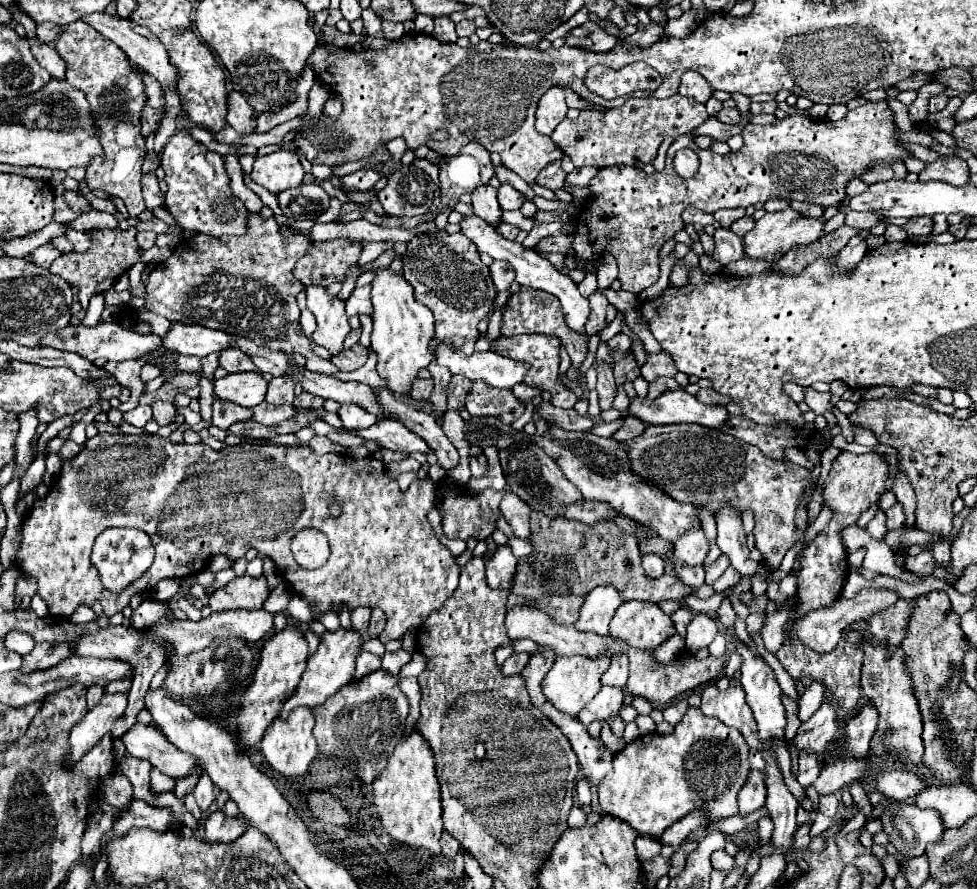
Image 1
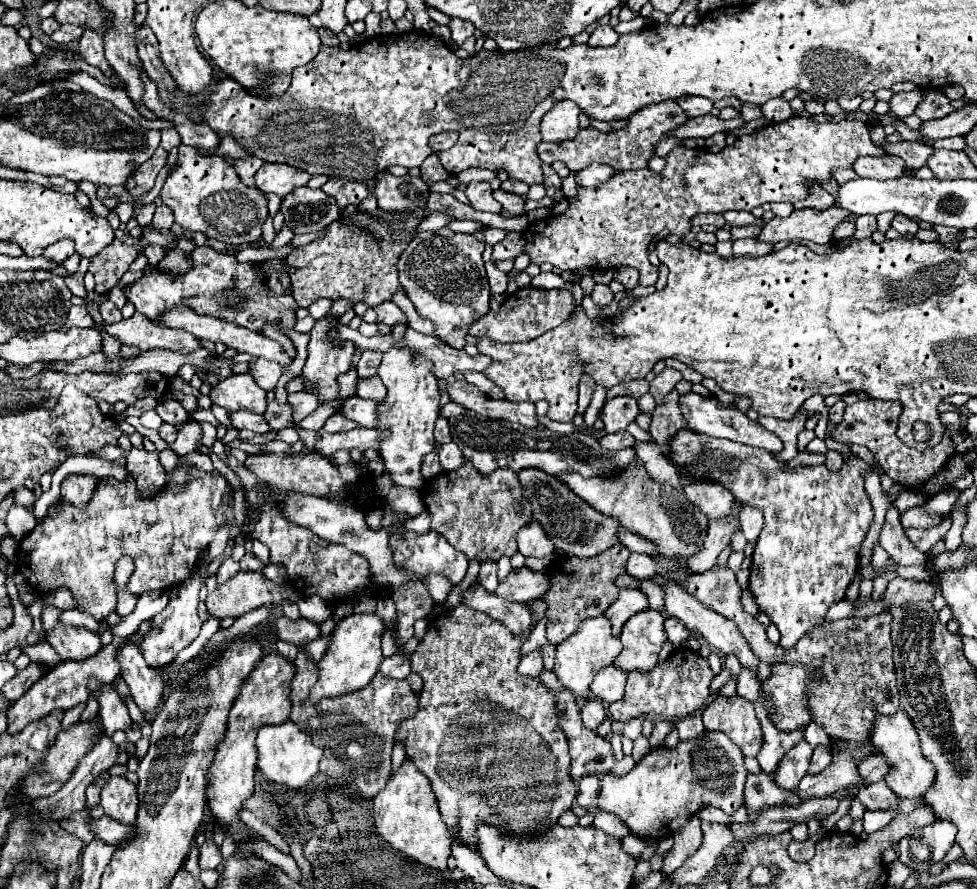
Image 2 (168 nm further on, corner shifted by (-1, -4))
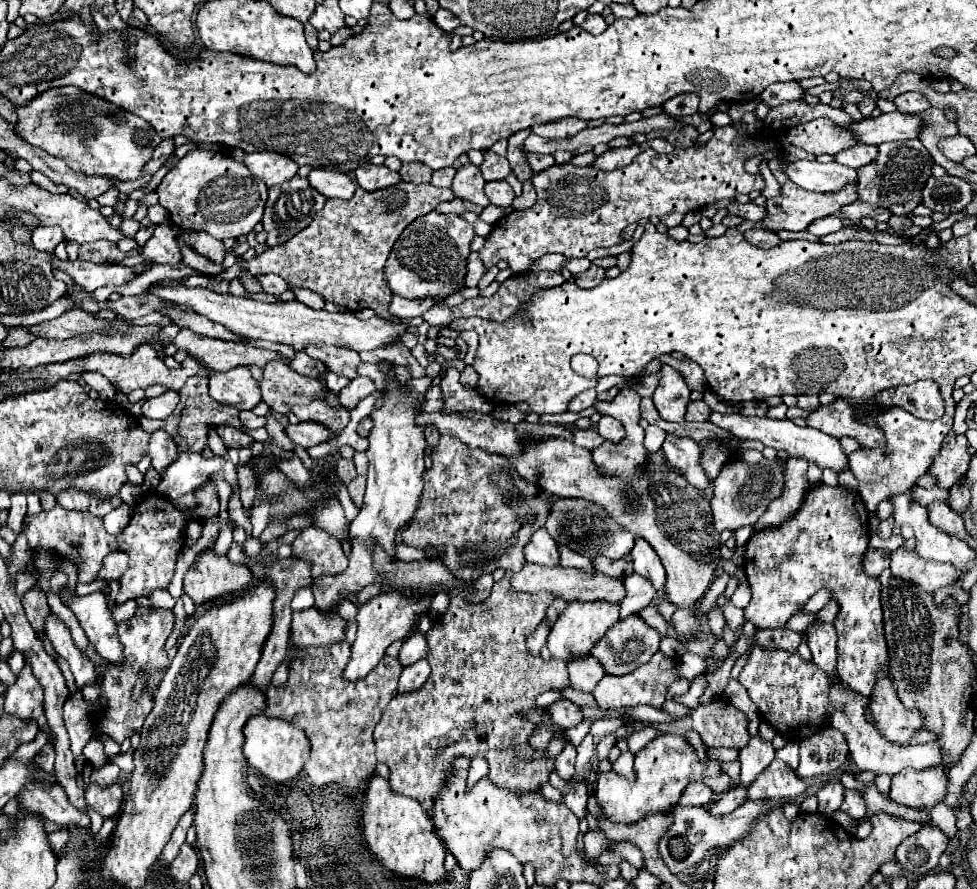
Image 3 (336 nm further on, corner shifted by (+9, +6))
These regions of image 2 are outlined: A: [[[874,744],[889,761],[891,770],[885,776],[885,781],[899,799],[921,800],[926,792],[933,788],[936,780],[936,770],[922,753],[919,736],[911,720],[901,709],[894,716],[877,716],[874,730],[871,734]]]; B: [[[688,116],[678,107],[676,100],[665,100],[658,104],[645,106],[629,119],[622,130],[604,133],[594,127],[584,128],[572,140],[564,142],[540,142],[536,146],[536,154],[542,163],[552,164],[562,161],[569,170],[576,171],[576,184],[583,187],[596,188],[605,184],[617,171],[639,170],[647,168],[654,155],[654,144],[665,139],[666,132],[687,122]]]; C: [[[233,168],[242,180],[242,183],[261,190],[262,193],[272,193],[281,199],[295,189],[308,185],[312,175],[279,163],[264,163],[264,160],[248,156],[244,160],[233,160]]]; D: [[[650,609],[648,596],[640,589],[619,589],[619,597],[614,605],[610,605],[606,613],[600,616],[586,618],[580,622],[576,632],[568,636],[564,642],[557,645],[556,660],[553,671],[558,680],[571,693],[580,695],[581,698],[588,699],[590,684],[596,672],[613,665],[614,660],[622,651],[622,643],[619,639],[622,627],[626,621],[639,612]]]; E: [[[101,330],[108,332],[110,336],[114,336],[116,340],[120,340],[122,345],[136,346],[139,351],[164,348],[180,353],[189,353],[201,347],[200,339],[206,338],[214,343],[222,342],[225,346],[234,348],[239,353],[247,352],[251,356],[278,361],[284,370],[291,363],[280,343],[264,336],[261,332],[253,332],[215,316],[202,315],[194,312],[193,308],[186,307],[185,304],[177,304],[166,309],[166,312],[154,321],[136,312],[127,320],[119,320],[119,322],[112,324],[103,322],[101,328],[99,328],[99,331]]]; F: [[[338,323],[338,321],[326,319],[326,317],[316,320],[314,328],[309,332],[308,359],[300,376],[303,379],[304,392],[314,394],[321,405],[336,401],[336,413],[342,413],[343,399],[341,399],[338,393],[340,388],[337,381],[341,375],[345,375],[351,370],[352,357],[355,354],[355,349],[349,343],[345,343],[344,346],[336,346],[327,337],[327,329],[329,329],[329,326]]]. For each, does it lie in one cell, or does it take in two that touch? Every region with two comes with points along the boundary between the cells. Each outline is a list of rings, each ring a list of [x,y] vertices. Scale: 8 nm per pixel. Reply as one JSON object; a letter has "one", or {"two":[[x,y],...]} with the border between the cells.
{"A":"one","B":{"two":[[617,170],[605,163],[595,162],[576,171]]},"C":{"two":[[264,163],[254,174],[255,186]]},"D":{"two":[[602,615],[609,620],[611,632],[618,637]]},"E":{"two":[[153,322],[167,327],[181,328],[199,340]]},"F":"one"}

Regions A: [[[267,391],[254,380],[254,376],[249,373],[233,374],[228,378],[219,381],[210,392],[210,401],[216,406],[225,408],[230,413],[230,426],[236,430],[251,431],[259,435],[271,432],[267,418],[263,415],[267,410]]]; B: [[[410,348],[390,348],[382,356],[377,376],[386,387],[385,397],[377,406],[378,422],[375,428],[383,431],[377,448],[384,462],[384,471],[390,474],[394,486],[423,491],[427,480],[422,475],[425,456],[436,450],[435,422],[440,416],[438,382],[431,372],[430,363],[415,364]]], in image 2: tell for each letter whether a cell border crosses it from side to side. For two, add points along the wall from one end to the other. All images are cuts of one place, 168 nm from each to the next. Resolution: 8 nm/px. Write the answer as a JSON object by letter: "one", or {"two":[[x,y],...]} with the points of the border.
{"A":{"two":[[230,413],[237,409],[245,409],[262,415]]},"B":"one"}

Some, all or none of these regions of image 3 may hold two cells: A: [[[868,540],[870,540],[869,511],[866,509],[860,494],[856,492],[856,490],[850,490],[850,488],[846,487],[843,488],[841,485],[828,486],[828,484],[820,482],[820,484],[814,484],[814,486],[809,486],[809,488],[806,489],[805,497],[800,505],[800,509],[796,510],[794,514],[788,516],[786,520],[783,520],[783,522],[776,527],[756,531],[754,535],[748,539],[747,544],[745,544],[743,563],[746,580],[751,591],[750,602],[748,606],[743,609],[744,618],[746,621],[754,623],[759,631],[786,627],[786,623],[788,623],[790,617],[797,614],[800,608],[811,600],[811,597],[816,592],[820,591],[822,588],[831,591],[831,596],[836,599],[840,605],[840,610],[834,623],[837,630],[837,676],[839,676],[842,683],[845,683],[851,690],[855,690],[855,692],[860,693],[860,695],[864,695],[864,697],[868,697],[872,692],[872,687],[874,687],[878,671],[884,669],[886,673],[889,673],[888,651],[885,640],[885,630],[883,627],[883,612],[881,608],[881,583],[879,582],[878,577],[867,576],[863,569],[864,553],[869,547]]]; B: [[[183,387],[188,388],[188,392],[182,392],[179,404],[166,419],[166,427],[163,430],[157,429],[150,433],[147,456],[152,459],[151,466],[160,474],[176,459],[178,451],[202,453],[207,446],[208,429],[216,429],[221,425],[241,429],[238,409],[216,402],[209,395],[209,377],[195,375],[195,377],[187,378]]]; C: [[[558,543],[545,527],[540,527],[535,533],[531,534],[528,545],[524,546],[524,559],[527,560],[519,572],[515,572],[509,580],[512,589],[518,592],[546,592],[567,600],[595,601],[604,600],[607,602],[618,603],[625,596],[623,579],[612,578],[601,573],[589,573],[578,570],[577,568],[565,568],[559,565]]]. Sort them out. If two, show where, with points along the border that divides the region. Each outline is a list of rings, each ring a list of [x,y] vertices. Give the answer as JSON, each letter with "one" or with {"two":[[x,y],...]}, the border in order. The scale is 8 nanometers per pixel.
{"A":"one","B":{"two":[[163,430],[171,437],[178,450]]},"C":{"two":[[527,561],[548,566],[559,565]]}}

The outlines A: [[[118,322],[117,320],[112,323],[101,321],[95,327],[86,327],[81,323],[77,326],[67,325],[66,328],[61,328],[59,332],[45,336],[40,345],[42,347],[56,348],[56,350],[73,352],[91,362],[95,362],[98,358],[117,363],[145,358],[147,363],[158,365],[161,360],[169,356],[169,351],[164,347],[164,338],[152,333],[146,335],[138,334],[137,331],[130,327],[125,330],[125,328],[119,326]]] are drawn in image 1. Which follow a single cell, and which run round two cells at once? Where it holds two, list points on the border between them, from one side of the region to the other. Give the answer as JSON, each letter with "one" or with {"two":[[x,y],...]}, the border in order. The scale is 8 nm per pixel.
{"A":"one"}

